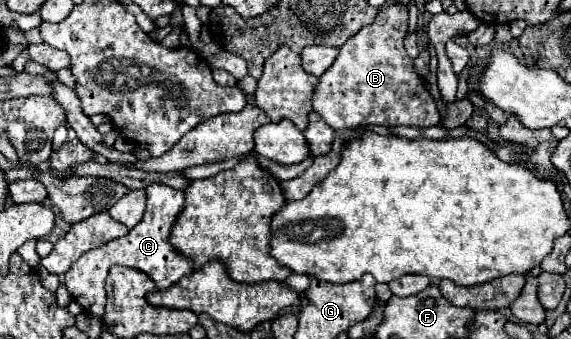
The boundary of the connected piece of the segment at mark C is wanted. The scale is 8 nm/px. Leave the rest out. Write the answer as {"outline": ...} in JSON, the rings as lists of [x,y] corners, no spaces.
{"outline":[[[149,184],[149,186],[145,186],[145,194],[147,194],[145,214],[143,214],[141,222],[135,228],[129,230],[129,234],[85,252],[65,272],[65,286],[67,286],[69,294],[81,304],[83,312],[87,312],[91,316],[101,318],[103,312],[105,312],[105,278],[107,278],[107,272],[113,264],[139,268],[141,272],[151,276],[151,280],[157,284],[159,290],[165,290],[165,288],[173,286],[183,276],[189,276],[193,272],[193,264],[185,256],[179,256],[173,250],[173,246],[169,244],[171,224],[175,222],[175,216],[183,208],[183,200],[185,200],[183,192],[175,190],[167,184]]]}

